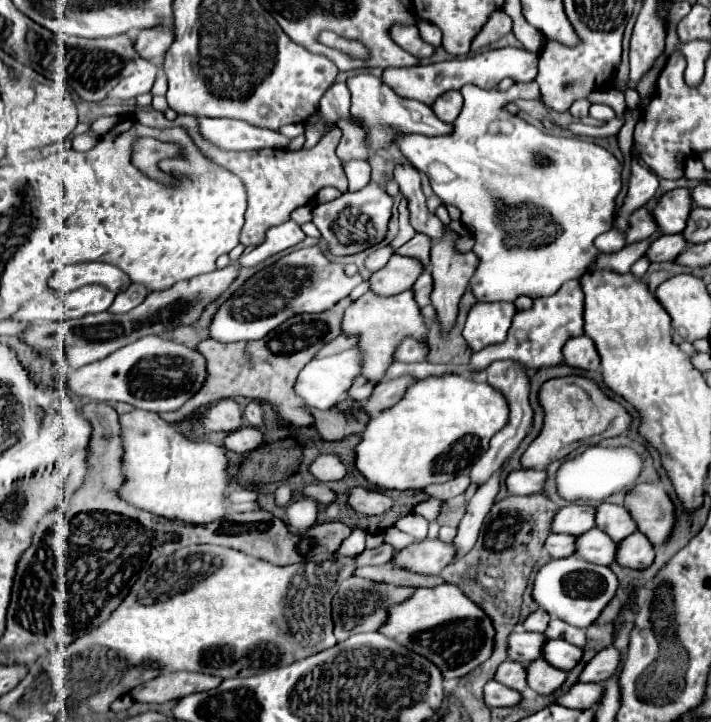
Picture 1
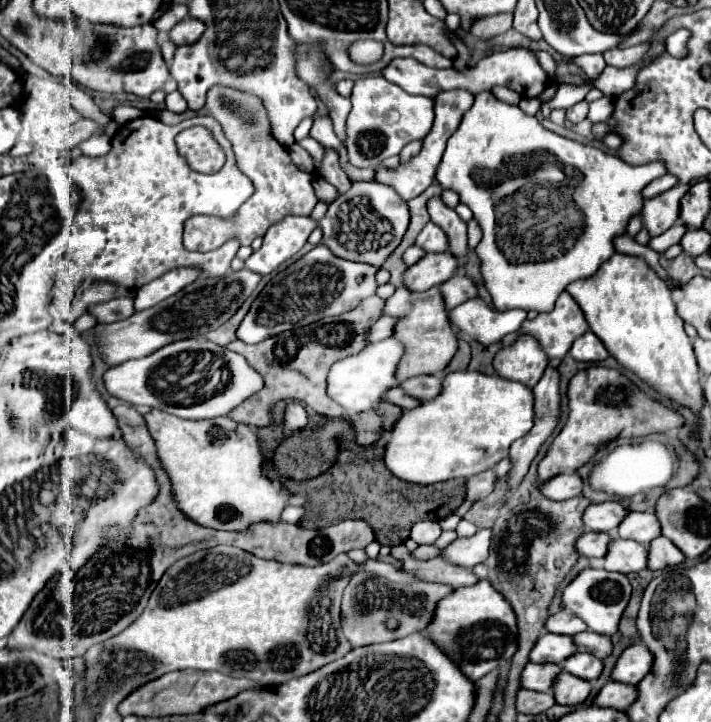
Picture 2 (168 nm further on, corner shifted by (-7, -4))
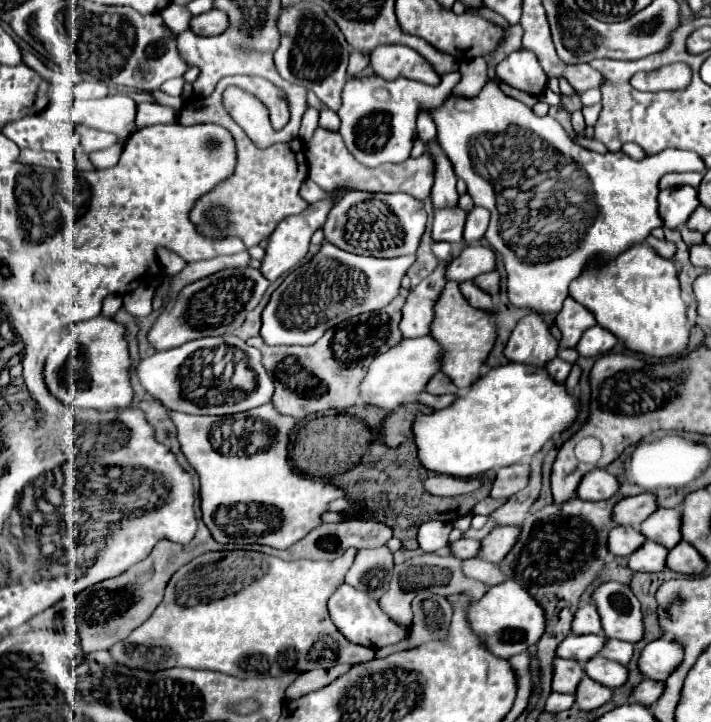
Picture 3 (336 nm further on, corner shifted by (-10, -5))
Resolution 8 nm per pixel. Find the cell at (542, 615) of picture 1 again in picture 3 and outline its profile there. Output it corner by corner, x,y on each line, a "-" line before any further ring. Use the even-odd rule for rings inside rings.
586,604
576,612
572,630
574,630
574,634
602,634
600,614
594,604

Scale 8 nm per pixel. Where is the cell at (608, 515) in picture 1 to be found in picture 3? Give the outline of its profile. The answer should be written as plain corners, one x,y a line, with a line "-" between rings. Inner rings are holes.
660,508
646,522
642,522
640,532
654,542
660,542
666,548
676,546
682,540
680,534
680,510
678,508

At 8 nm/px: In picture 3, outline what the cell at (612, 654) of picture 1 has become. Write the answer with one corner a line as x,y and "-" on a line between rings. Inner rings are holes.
660,638
650,642
638,660
638,666
646,678
652,680
664,680
676,666
682,662
682,646
676,640

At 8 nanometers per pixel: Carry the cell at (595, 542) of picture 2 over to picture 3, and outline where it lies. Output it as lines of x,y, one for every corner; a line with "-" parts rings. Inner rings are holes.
616,526
614,530
610,530
608,548
616,556
630,556
644,544
644,540
646,540
644,534
640,534
636,528

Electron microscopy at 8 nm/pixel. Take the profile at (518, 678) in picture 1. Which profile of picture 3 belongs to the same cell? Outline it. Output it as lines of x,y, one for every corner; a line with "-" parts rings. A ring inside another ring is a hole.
558,658
556,666
554,666
554,680
552,680
552,690
554,692
566,692
566,694
574,694
576,686
580,684
580,680
584,678
584,664
576,662
576,660
566,660
566,658

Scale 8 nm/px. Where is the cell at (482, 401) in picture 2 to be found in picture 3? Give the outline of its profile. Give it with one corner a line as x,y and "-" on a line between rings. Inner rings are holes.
510,362
506,366
492,368
488,374
480,376
466,394
454,400
452,406
436,410
432,414
420,414
414,422
414,442
418,446
418,458
424,468
438,474
472,478
486,470
498,470
532,458
556,432
560,434
568,430
578,420
578,414
580,398
576,394
570,394
564,382
552,380
544,366

